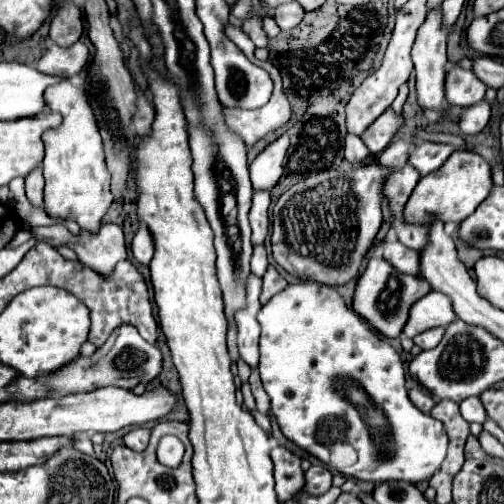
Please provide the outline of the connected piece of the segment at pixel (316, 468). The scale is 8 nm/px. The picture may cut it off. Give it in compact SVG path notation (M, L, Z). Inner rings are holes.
M313 465L307 473L305 473L307 485L305 485L305 493L309 495L323 495L325 491L329 491L331 483L333 483L333 473L325 467L325 465Z

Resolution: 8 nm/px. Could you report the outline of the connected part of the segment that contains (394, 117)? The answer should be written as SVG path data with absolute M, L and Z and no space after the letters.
M387 109L381 117L377 117L377 121L363 133L363 143L369 147L369 151L373 155L381 153L389 143L391 139L395 137L395 133L401 129L401 125L405 123L403 115L395 113L393 109Z

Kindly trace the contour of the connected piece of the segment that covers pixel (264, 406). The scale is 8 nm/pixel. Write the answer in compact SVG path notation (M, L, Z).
M251 369L251 377L249 377L249 383L251 383L251 391L253 391L253 397L257 401L257 409L261 413L269 413L271 405L269 405L269 397L261 385L261 379L259 379L259 371L257 369Z

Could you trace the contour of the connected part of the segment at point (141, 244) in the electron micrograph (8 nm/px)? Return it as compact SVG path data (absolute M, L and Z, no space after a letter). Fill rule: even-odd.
M145 223L139 225L139 229L133 237L133 243L131 243L131 251L139 263L149 265L153 251L155 251L155 241L153 241L153 235L149 233L149 229L145 227Z

